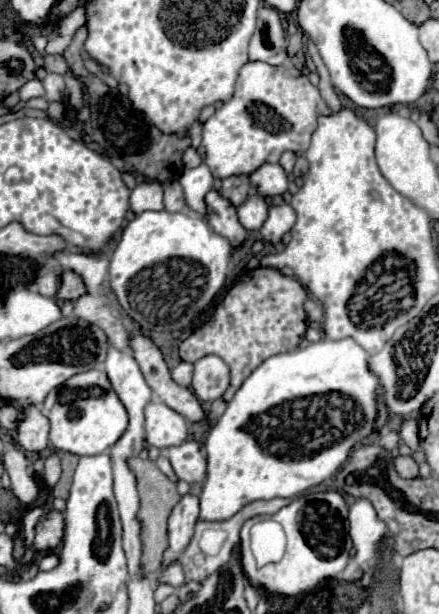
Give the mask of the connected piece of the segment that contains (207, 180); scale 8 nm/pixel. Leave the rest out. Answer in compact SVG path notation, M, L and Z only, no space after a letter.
M201 164L197 168L185 168L179 178L179 184L185 192L187 206L193 212L205 216L205 200L203 198L213 188L213 174L209 172L209 168L205 164Z

